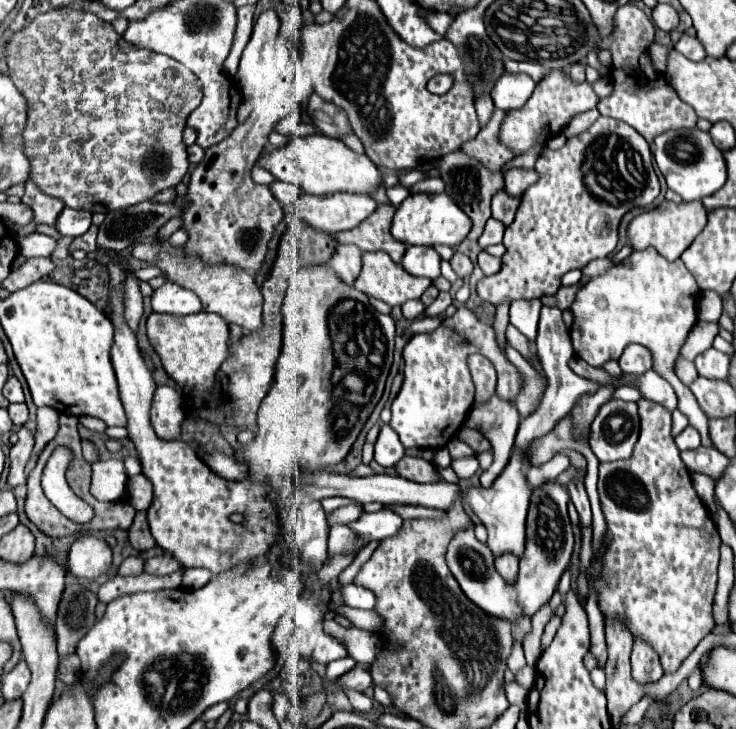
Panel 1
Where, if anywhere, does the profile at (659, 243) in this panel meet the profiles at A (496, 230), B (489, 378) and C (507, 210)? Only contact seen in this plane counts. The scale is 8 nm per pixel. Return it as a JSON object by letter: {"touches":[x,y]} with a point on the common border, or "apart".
{"A":"apart","B":"apart","C":"apart"}

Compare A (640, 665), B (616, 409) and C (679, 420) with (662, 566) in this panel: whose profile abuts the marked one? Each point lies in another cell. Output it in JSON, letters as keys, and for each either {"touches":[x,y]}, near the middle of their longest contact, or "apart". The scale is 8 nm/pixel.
{"A":{"touches":[655,651]},"B":{"touches":[635,442]},"C":{"touches":[671,426]}}

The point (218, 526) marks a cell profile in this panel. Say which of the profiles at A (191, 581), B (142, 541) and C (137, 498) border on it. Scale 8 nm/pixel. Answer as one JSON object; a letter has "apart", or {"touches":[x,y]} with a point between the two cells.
{"A":{"touches":[200,568]},"B":{"touches":[150,529]},"C":{"touches":[152,489]}}

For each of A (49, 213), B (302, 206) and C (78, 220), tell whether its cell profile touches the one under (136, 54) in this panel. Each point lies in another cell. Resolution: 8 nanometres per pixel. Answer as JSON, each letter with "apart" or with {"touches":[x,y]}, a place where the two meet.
{"A":{"touches":[46,192]},"B":"apart","C":{"touches":[79,209]}}

